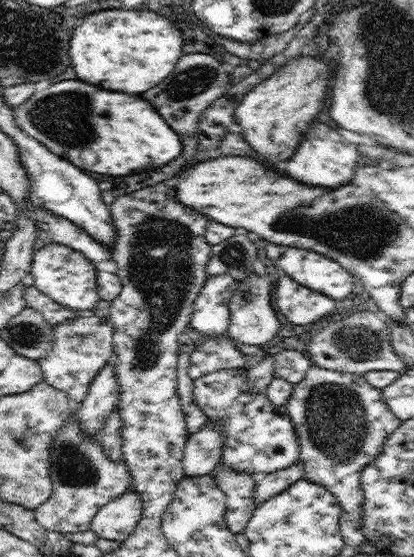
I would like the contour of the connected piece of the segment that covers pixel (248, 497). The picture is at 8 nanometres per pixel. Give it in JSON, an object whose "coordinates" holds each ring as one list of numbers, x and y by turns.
{"coordinates":[[222,467,213,475,216,485,227,498,225,519,228,528,234,534,243,532,259,505,255,501,255,474]]}

